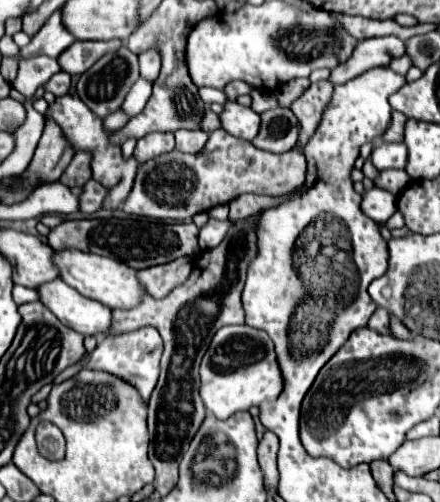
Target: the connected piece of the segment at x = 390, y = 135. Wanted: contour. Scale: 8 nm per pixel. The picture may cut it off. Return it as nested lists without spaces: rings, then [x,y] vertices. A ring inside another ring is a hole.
[[[393,111],[393,119],[391,119],[391,125],[389,129],[383,133],[383,141],[403,141],[403,127],[405,127],[405,121],[407,117],[399,111]]]

